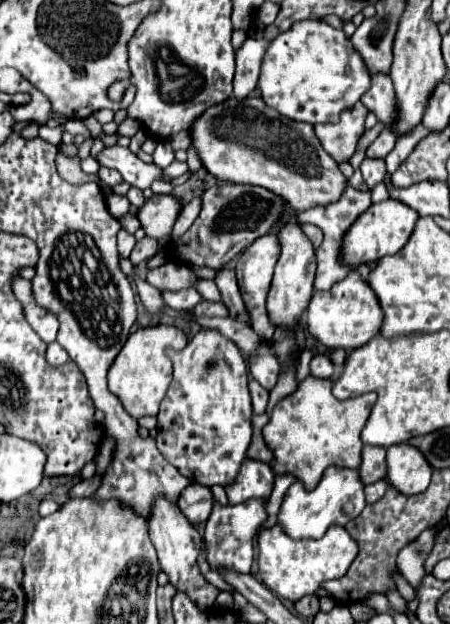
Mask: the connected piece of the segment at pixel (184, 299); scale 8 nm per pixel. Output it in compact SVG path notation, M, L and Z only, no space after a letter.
M194 287L179 291L161 291L161 295L167 305L177 310L191 310L203 298Z

